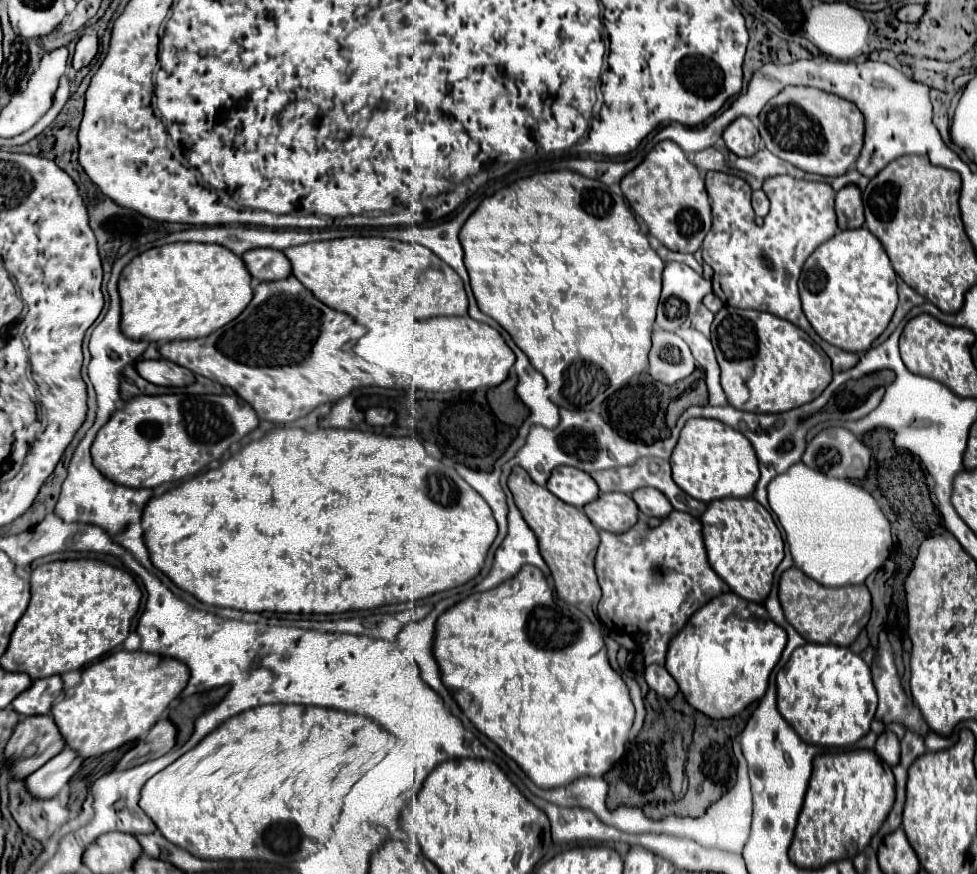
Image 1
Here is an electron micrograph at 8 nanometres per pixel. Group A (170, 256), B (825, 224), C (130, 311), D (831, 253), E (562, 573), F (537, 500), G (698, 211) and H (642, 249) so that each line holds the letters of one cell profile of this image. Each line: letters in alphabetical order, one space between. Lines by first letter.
A C
B
D
E F
G
H

